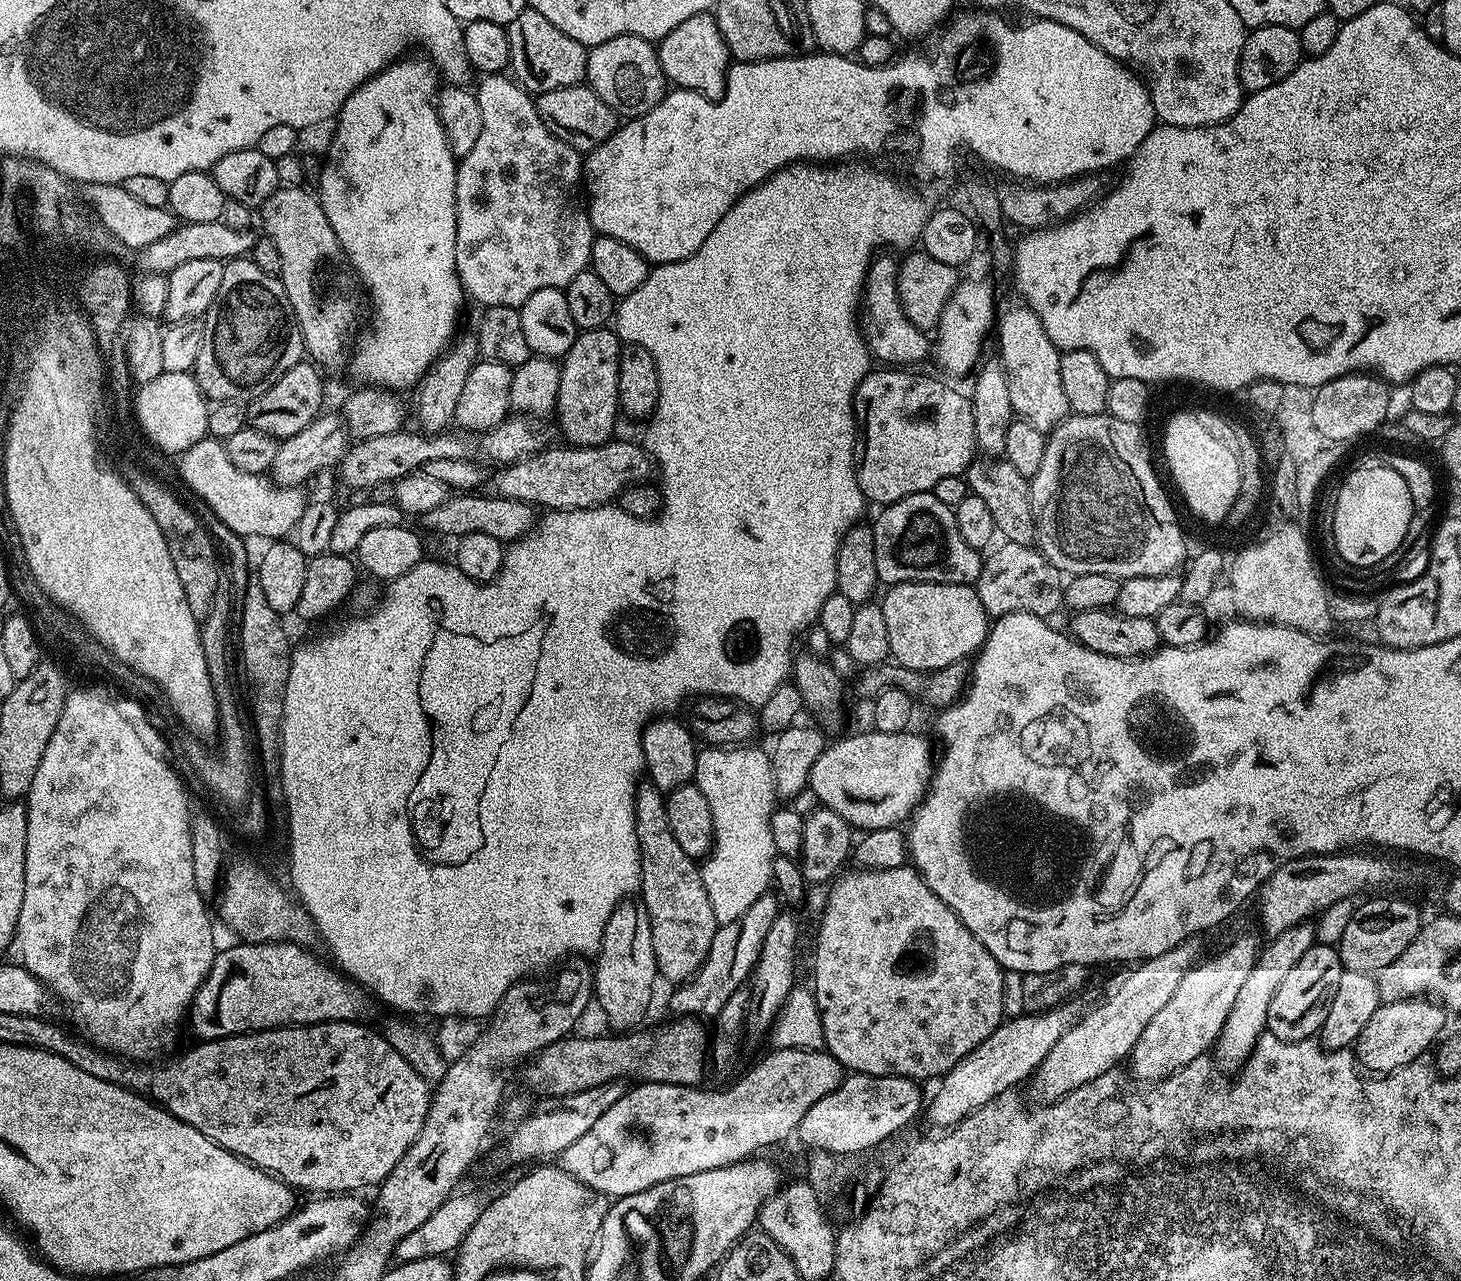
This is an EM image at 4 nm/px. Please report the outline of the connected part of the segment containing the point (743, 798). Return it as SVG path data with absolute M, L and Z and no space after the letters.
M712 746L696 758L694 782L702 794L706 794L714 818L712 850L699 865L700 877L702 886L706 886L710 906L714 906L717 925L742 918L758 898L766 895L772 883L774 858L778 855L774 834L770 834L772 813L778 804L772 757L765 749L763 752L752 747Z

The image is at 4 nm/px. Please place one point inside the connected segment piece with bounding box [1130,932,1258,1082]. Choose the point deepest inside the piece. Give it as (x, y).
(1191, 1022)

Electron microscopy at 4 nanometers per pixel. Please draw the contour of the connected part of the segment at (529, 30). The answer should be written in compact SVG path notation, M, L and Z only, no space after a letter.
M525 7L506 26L510 42L510 72L517 84L529 94L539 94L574 86L585 79L589 49L574 42L570 34L562 34L550 18L542 18L538 10Z

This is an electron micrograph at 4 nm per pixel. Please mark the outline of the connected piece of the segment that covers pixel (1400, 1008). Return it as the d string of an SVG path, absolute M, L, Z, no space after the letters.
M1427 998L1381 1003L1380 1008L1374 1010L1374 1018L1366 1022L1366 1028L1356 1040L1354 1055L1361 1065L1377 1064L1381 1073L1395 1072L1397 1068L1404 1068L1410 1062L1421 1059L1425 1055L1423 1052L1441 1039L1444 1016L1445 1009Z

